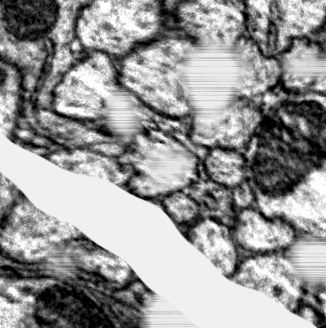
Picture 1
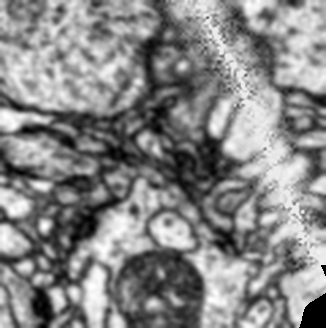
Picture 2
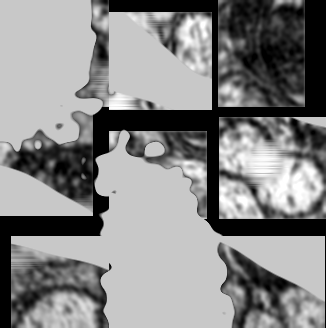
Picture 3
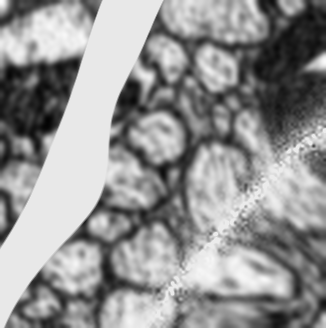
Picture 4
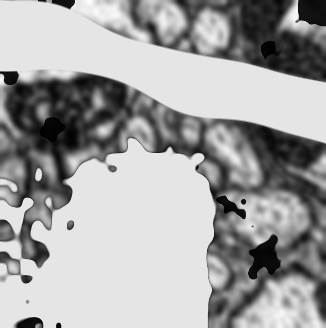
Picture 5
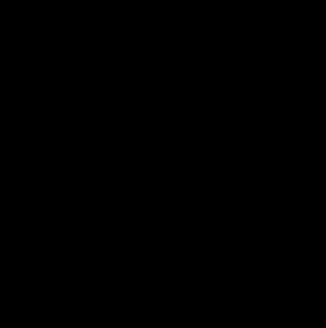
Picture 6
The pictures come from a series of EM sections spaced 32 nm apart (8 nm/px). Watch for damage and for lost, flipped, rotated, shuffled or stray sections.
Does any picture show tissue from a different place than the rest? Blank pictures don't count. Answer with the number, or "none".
2

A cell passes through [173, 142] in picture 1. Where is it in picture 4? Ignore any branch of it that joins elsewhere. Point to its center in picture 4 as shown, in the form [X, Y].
[215, 185]

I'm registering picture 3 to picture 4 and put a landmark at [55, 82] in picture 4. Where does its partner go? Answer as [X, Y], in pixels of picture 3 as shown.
[73, 163]

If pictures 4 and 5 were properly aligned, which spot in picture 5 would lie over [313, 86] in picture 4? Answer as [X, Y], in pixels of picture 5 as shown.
[297, 48]

